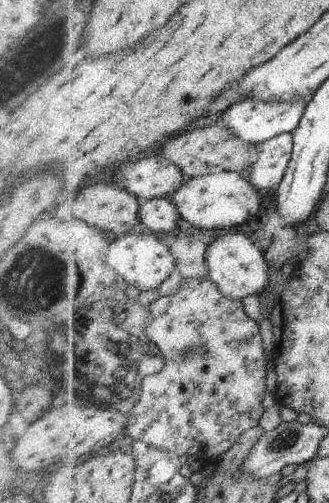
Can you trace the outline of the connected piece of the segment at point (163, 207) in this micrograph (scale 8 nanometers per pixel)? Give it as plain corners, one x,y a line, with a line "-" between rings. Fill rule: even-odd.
170,197
156,198
142,204
140,215
143,229
158,234
179,229
179,222
183,218
178,204

